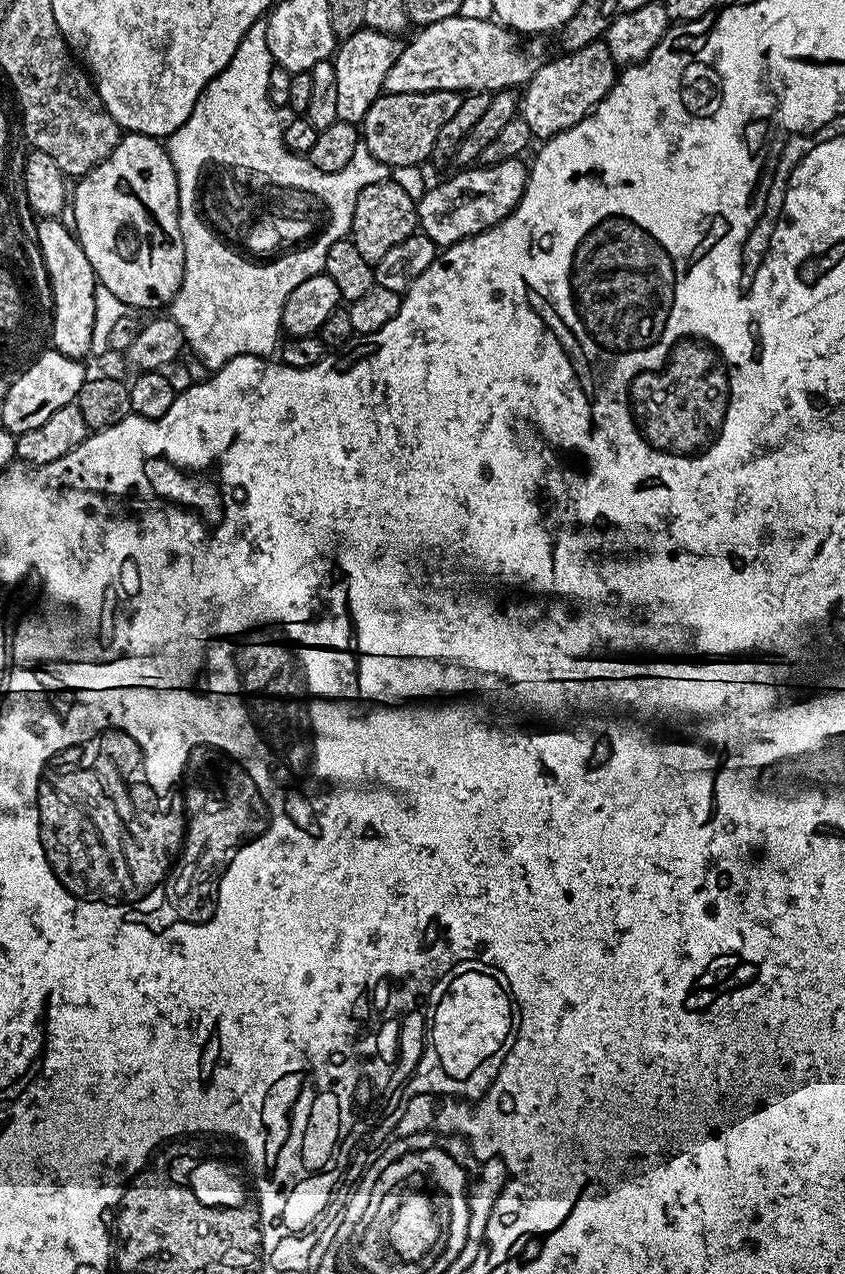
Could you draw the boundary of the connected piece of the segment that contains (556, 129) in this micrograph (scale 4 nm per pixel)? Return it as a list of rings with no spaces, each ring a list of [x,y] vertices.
[[[603,40],[590,42],[590,46],[582,46],[582,50],[564,52],[549,64],[541,63],[523,89],[524,96],[522,92],[522,118],[526,126],[530,126],[533,137],[543,142],[582,122],[582,118],[586,118],[597,104],[604,101],[608,91],[616,84],[617,75],[618,65],[610,58],[610,50],[604,45]]]

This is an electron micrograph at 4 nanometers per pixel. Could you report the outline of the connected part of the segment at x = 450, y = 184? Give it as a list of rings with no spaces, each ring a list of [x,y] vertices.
[[[523,159],[507,160],[501,164],[468,166],[456,170],[449,180],[427,189],[416,206],[418,228],[436,243],[437,249],[449,248],[471,236],[482,234],[487,228],[500,224],[524,197],[528,168]]]

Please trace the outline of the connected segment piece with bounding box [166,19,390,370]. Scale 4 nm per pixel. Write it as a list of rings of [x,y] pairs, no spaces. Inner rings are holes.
[[[263,19],[254,22],[250,30],[238,42],[238,50],[234,50],[234,58],[204,88],[198,98],[190,118],[171,136],[167,137],[166,147],[170,162],[174,162],[174,170],[178,178],[178,202],[180,203],[180,229],[184,243],[184,277],[178,294],[170,305],[170,319],[176,323],[184,335],[184,343],[208,367],[215,370],[226,366],[239,356],[271,357],[277,351],[282,340],[280,319],[286,306],[286,298],[290,298],[299,284],[306,278],[318,276],[324,272],[326,254],[334,242],[345,239],[351,233],[354,206],[358,194],[366,186],[389,179],[388,165],[378,162],[370,154],[363,142],[354,150],[354,158],[350,158],[341,172],[323,172],[318,170],[303,155],[291,152],[284,144],[282,120],[276,117],[277,105],[270,102],[268,87],[270,86],[270,70],[274,66],[270,46],[266,46],[266,23]],[[244,176],[244,182],[238,178]],[[248,184],[268,184],[268,201],[258,200]],[[308,192],[316,200],[324,203],[328,211],[328,225],[317,236],[308,236]],[[268,213],[268,220],[280,227],[281,236],[276,232],[268,232],[264,224],[256,228],[256,240],[248,244],[252,252],[288,252],[269,264],[251,264],[243,260],[232,247],[238,244],[234,234],[234,226],[242,224],[251,226],[255,220]]]

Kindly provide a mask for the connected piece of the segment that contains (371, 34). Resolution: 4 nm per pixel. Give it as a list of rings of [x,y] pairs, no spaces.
[[[361,28],[350,38],[346,38],[334,53],[334,63],[338,74],[338,114],[337,120],[359,125],[366,110],[384,92],[384,83],[394,62],[398,58],[401,41],[395,36],[387,36],[369,28]]]

